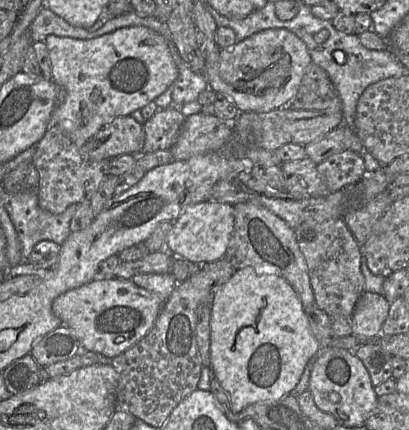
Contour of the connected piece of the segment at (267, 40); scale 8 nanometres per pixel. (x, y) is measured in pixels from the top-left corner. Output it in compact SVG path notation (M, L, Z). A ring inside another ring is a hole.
M270 28L257 32L243 41L220 50L219 63L209 66L205 61L204 77L208 87L227 96L241 112L268 112L284 108L298 92L302 78L312 63L305 42L285 28Z

